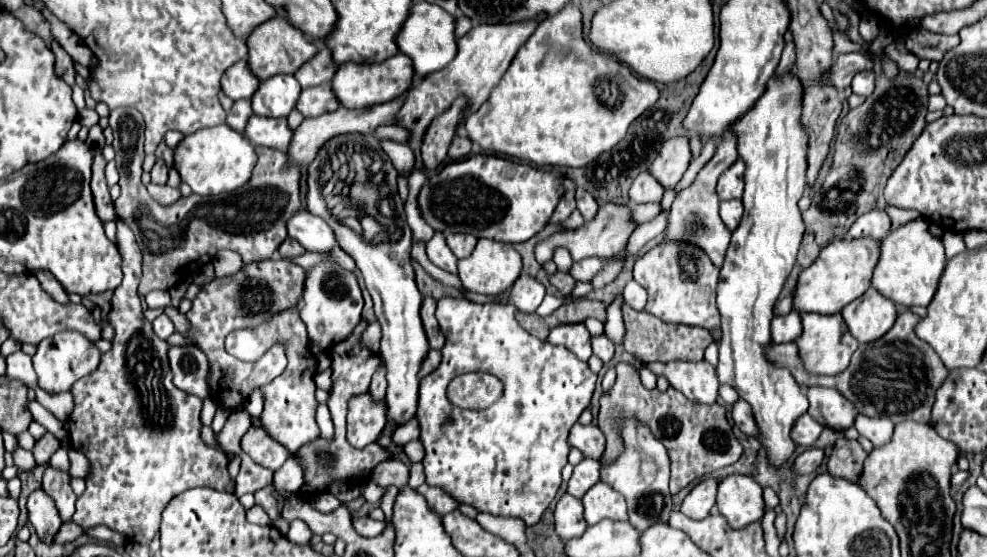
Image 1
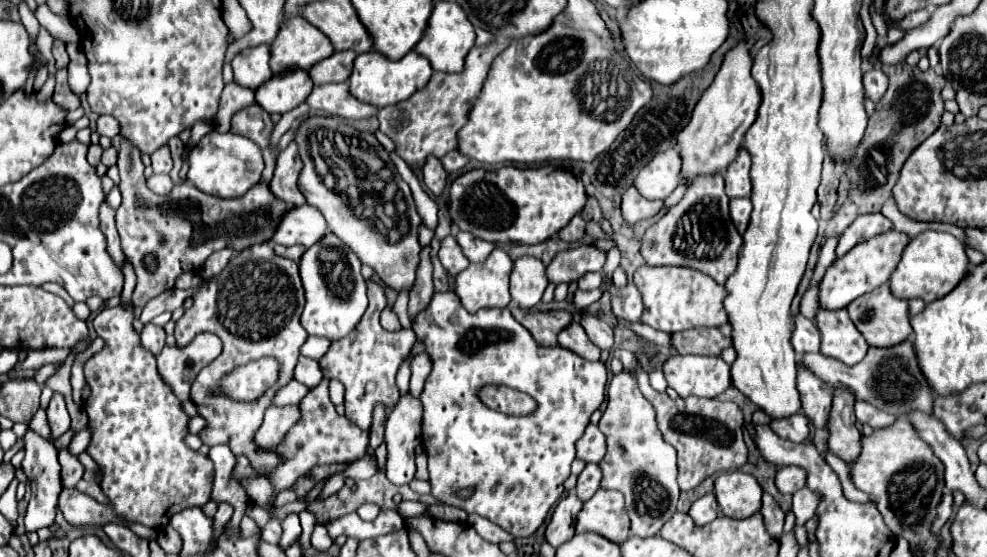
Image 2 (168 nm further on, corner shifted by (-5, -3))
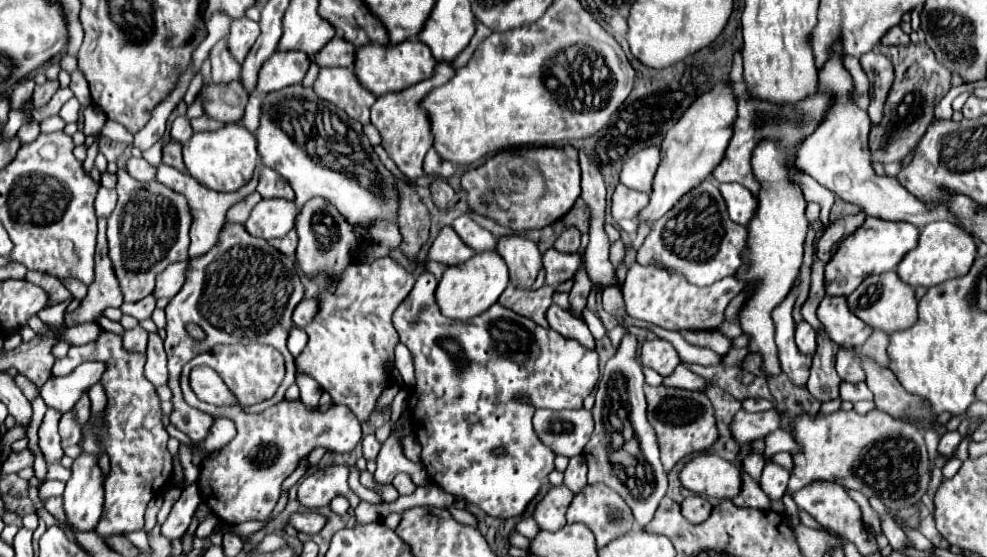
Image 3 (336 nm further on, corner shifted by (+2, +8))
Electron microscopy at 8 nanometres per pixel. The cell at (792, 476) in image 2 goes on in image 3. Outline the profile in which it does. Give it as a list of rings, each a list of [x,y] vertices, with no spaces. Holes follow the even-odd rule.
[[[769,462],[763,468],[759,486],[771,500],[779,500],[787,490],[787,480],[789,480],[789,472],[783,466]]]

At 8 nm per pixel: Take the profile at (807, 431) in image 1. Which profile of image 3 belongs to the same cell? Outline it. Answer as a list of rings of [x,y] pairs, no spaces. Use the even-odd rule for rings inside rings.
[[[739,410],[729,424],[731,436],[739,446],[749,444],[757,438],[763,438],[777,428],[779,428],[777,410],[767,410],[767,412],[757,412],[757,414],[749,414],[745,410]]]

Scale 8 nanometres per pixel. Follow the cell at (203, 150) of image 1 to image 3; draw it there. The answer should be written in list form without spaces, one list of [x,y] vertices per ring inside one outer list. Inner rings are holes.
[[[227,124],[215,132],[195,132],[183,144],[183,160],[187,172],[203,186],[217,192],[233,192],[245,186],[257,166],[257,140],[241,124]]]

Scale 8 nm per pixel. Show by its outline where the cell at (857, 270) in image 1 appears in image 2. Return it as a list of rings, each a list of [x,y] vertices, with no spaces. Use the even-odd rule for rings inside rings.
[[[888,231],[888,233],[880,233],[864,243],[858,243],[856,247],[852,247],[844,257],[836,259],[828,269],[826,275],[820,281],[820,309],[826,311],[838,311],[848,307],[848,303],[852,303],[856,297],[876,289],[878,285],[888,281],[888,275],[894,271],[894,267],[900,261],[902,249],[908,245],[908,237],[904,233],[898,231]]]

